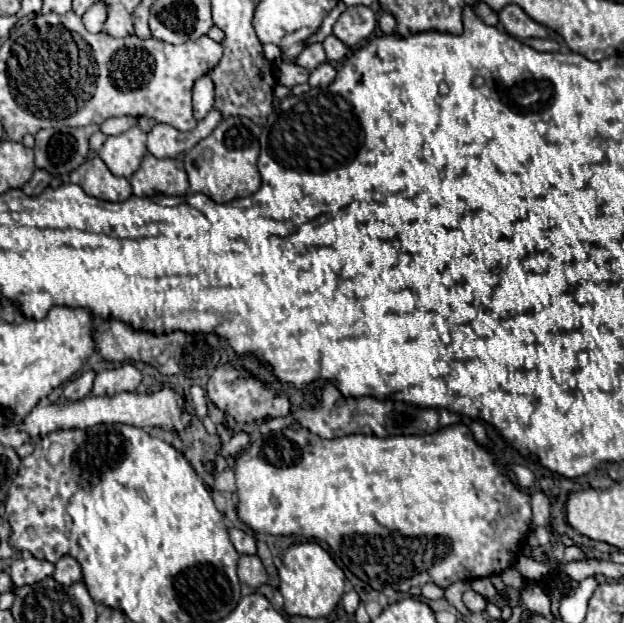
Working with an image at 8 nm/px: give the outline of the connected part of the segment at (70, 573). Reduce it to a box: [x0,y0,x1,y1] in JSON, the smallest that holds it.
[54,557,82,587]

